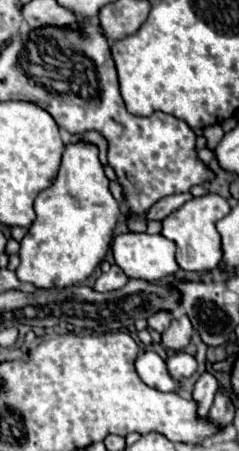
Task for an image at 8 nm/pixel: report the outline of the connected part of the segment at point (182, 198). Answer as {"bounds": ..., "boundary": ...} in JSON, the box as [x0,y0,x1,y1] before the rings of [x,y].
{"bounds":[146,192,192,220],"boundary":[[[190,192],[160,198],[156,204],[150,206],[150,210],[146,212],[146,218],[148,218],[148,220],[162,220],[162,218],[166,218],[168,214],[172,214],[176,208],[180,208],[180,206],[182,206],[186,200],[190,200],[190,198],[192,198]]]}

